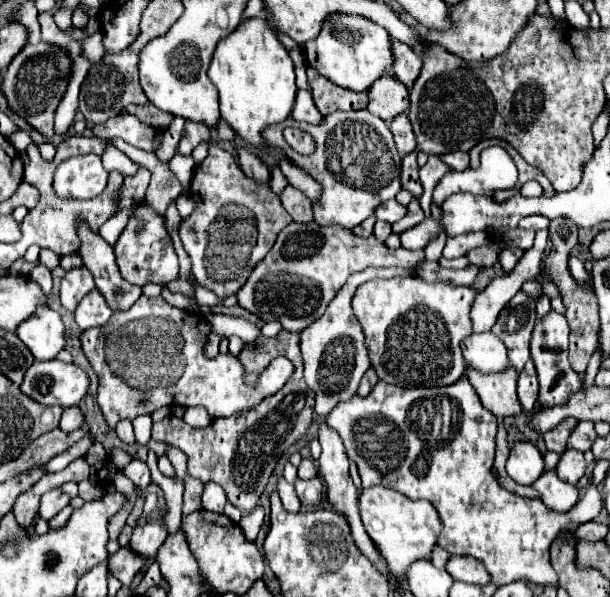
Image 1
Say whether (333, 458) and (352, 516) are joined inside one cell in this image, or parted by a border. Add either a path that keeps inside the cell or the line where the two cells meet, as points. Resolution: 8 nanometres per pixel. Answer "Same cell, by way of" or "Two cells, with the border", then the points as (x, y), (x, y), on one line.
Same cell, by way of (335, 490)

